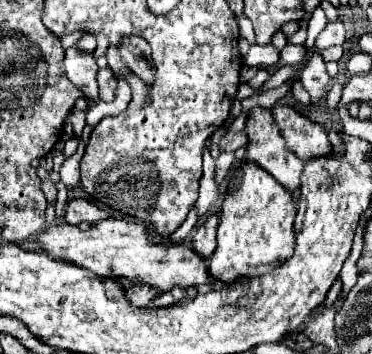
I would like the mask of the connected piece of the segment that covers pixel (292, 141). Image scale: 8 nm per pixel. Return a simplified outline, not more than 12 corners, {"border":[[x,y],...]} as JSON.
{"border":[[289,104],[271,108],[285,146],[301,160],[329,154],[327,130]]}

